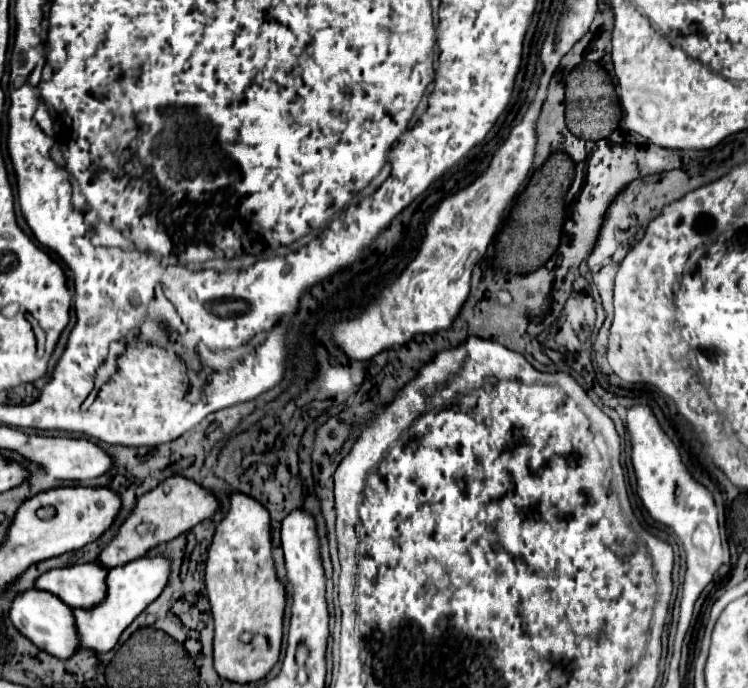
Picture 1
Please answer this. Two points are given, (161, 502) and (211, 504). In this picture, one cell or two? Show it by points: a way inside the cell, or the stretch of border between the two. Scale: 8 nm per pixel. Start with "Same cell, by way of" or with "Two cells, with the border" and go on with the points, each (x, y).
Same cell, by way of (186, 503)

